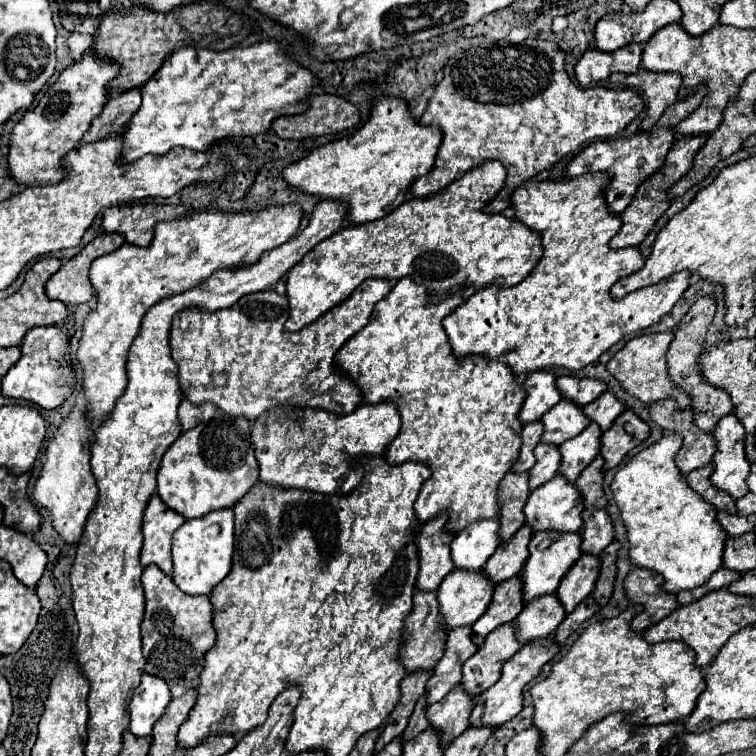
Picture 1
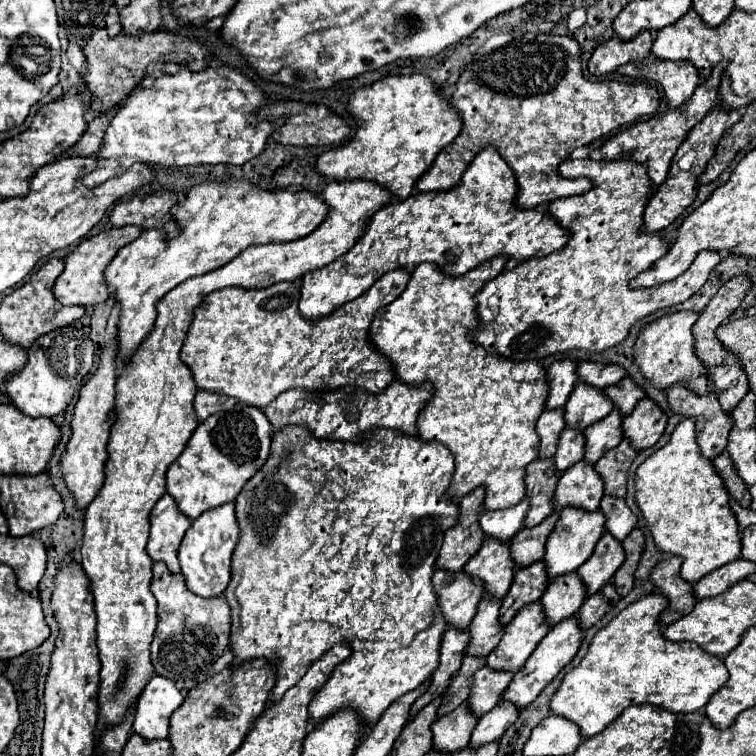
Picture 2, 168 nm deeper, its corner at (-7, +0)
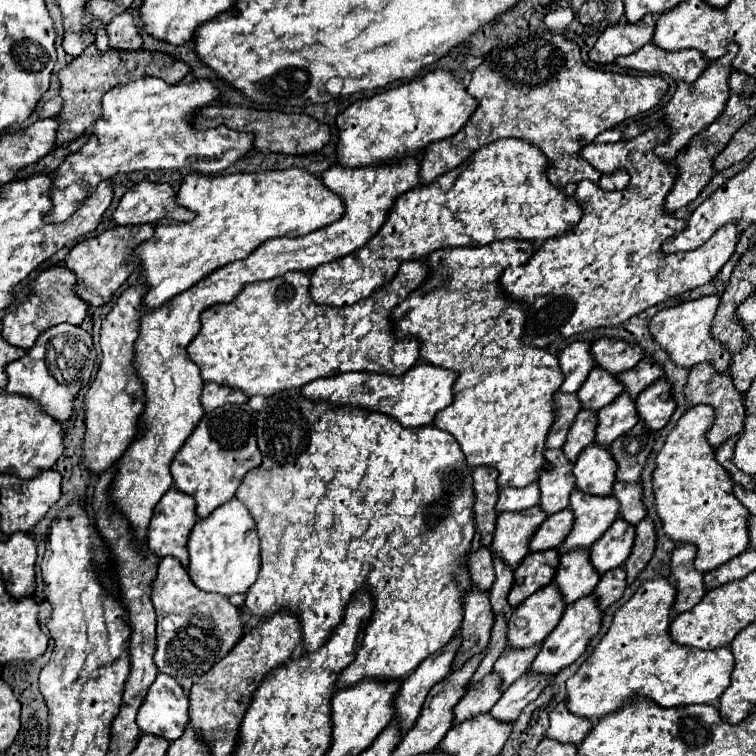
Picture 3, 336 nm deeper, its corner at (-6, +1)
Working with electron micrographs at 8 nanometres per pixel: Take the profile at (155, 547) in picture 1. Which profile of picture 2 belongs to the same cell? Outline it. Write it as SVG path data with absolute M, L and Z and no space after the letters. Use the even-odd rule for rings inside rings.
M164 495L150 513L150 541L148 541L148 555L154 561L164 561L172 573L180 573L178 561L178 547L192 525L188 517L178 509L172 495Z

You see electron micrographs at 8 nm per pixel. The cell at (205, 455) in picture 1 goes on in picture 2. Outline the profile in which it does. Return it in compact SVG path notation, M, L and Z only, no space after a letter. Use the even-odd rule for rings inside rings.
M238 403L230 411L220 411L196 427L182 457L166 473L166 489L176 499L180 511L196 519L204 511L236 499L246 481L268 459L270 441L272 431L262 409Z

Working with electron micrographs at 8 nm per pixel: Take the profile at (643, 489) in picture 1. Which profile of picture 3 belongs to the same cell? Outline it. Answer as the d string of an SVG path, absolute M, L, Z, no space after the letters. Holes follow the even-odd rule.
M693 406L689 408L675 428L669 432L663 448L657 454L657 468L653 470L653 496L655 496L655 510L663 522L663 532L677 544L695 544L697 558L695 570L711 572L717 566L729 562L731 558L743 554L749 548L747 538L747 516L749 512L735 500L733 496L733 480L729 478L727 470L717 464L713 456L713 448L705 440L705 432L713 424L713 408L711 406Z

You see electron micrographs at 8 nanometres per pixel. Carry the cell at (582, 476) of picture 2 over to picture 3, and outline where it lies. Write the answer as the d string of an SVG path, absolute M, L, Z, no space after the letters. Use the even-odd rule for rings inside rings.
M591 444L579 454L573 466L575 488L593 496L607 496L615 482L615 470L617 464L609 450L599 444Z

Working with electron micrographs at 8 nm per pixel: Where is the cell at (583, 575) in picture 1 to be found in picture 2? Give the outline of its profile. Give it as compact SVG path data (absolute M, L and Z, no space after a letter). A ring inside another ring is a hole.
M606 531L598 545L594 547L590 559L578 569L578 575L588 587L588 595L600 591L602 585L606 585L612 579L612 575L624 563L624 559L626 555L622 543Z

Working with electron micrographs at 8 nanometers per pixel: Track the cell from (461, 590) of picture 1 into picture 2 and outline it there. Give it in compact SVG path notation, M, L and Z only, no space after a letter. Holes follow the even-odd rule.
M486 537L482 549L466 563L466 573L484 579L484 593L502 599L514 577L514 559L510 555L510 543Z

